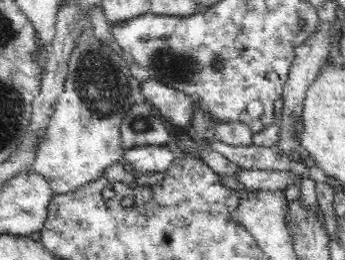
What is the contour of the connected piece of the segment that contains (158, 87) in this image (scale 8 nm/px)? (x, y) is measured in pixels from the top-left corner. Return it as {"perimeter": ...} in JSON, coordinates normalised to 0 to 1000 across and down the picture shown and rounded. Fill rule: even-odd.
{"perimeter":[[[438,300],[409,319],[409,354],[461,423],[464,446],[484,454],[496,477],[530,492],[554,481],[565,412],[542,358]]]}

